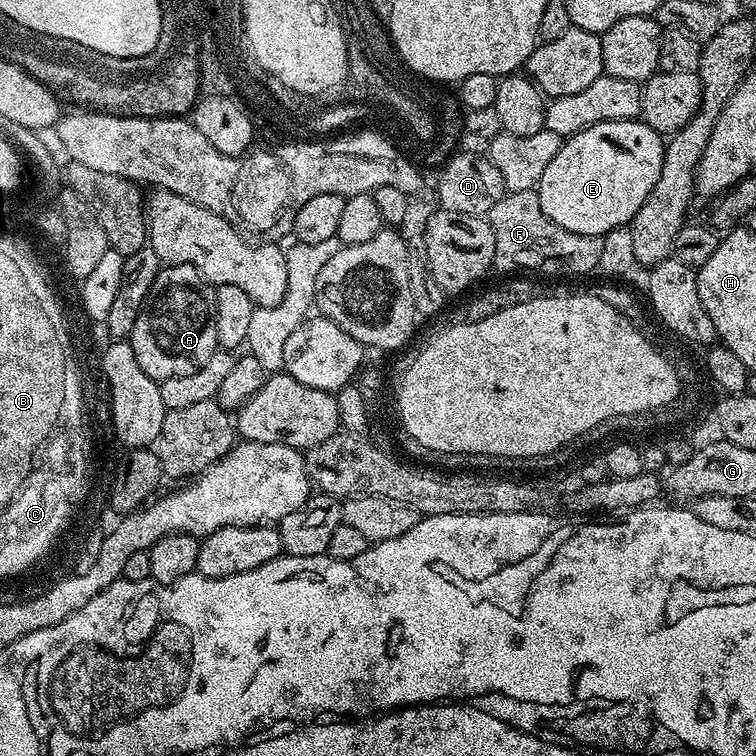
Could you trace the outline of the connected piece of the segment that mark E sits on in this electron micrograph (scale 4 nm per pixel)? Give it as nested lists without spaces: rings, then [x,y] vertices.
[[[640,118],[591,124],[586,130],[567,137],[561,143],[558,154],[554,154],[550,166],[546,166],[538,185],[546,218],[571,232],[602,237],[607,237],[608,232],[623,224],[631,225],[636,220],[642,202],[646,202],[650,190],[654,190],[658,174],[662,174],[666,151],[663,142],[662,136]]]

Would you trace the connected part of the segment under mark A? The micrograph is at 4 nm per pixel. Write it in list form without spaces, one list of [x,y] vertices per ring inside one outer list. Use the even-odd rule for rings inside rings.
[[[169,264],[161,267],[160,273],[148,291],[148,299],[138,314],[138,322],[134,322],[134,330],[130,337],[134,350],[134,358],[138,358],[138,366],[150,374],[154,381],[166,378],[178,378],[182,374],[194,374],[218,350],[216,342],[216,288],[194,266],[189,264]]]

